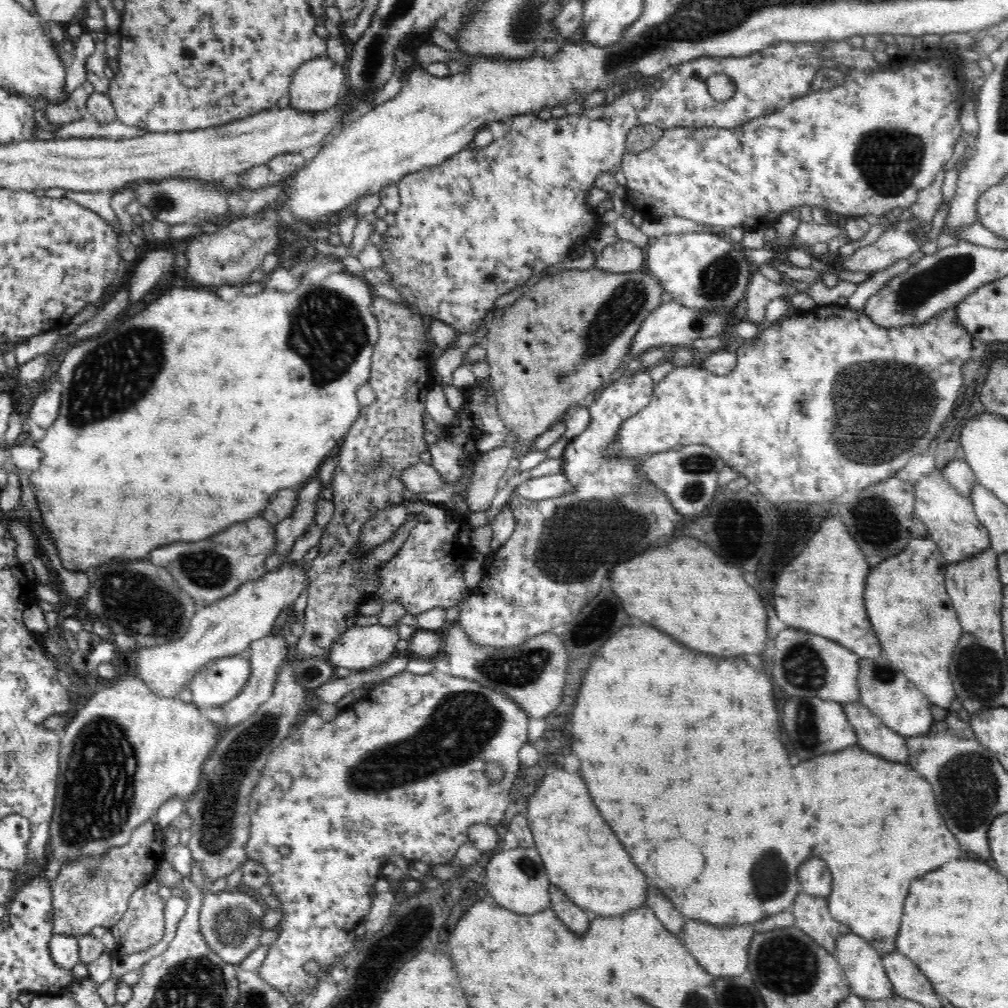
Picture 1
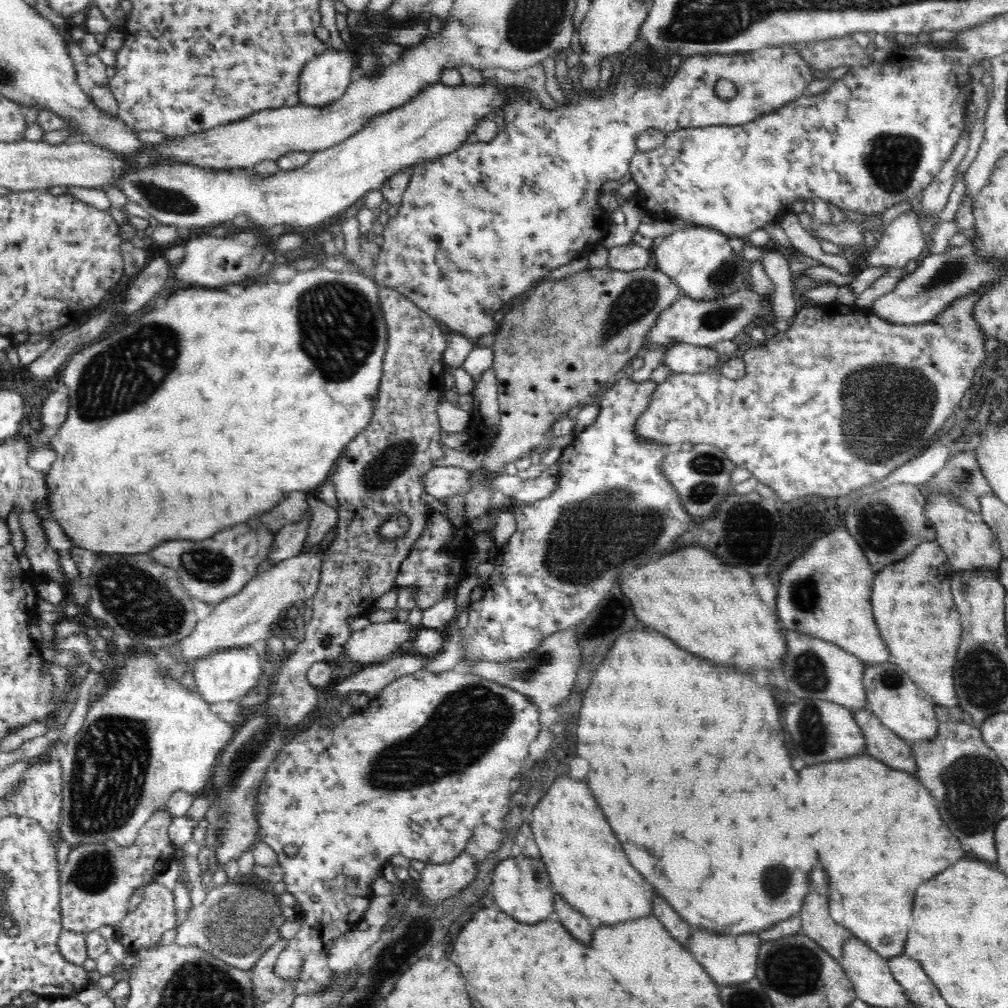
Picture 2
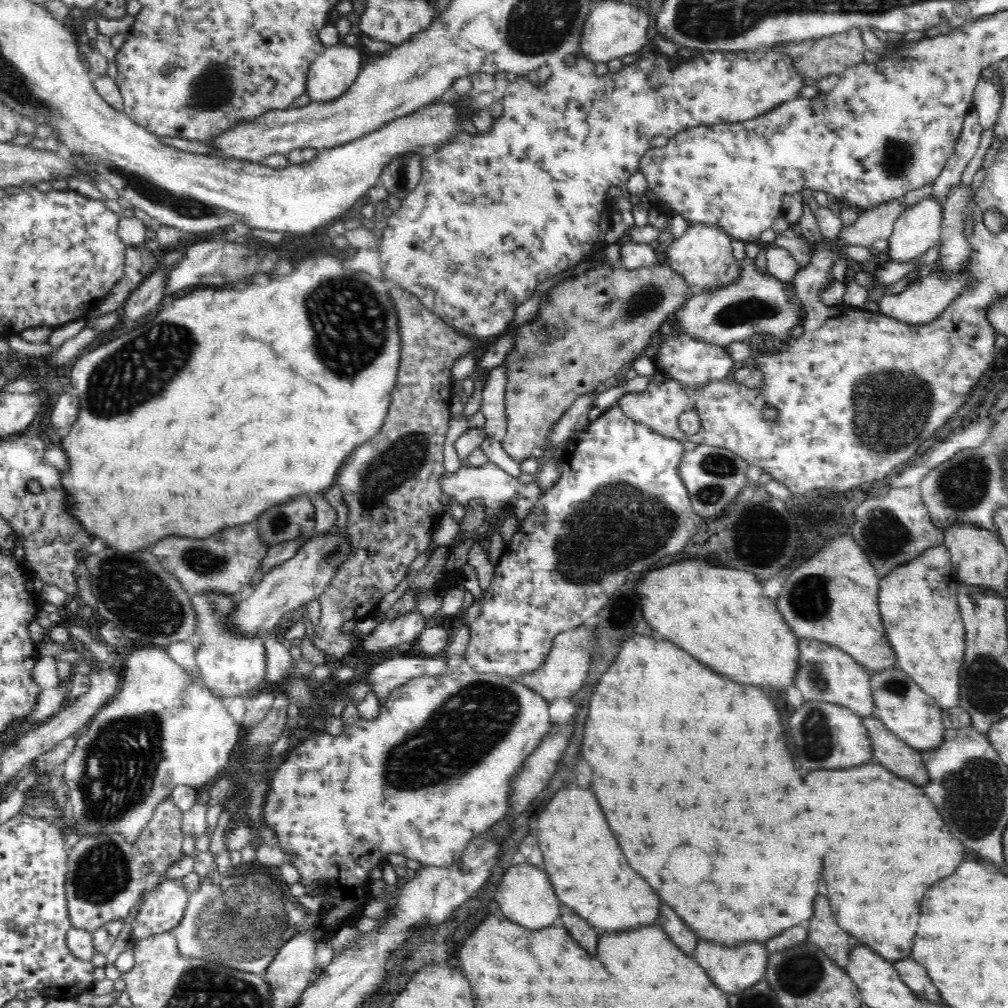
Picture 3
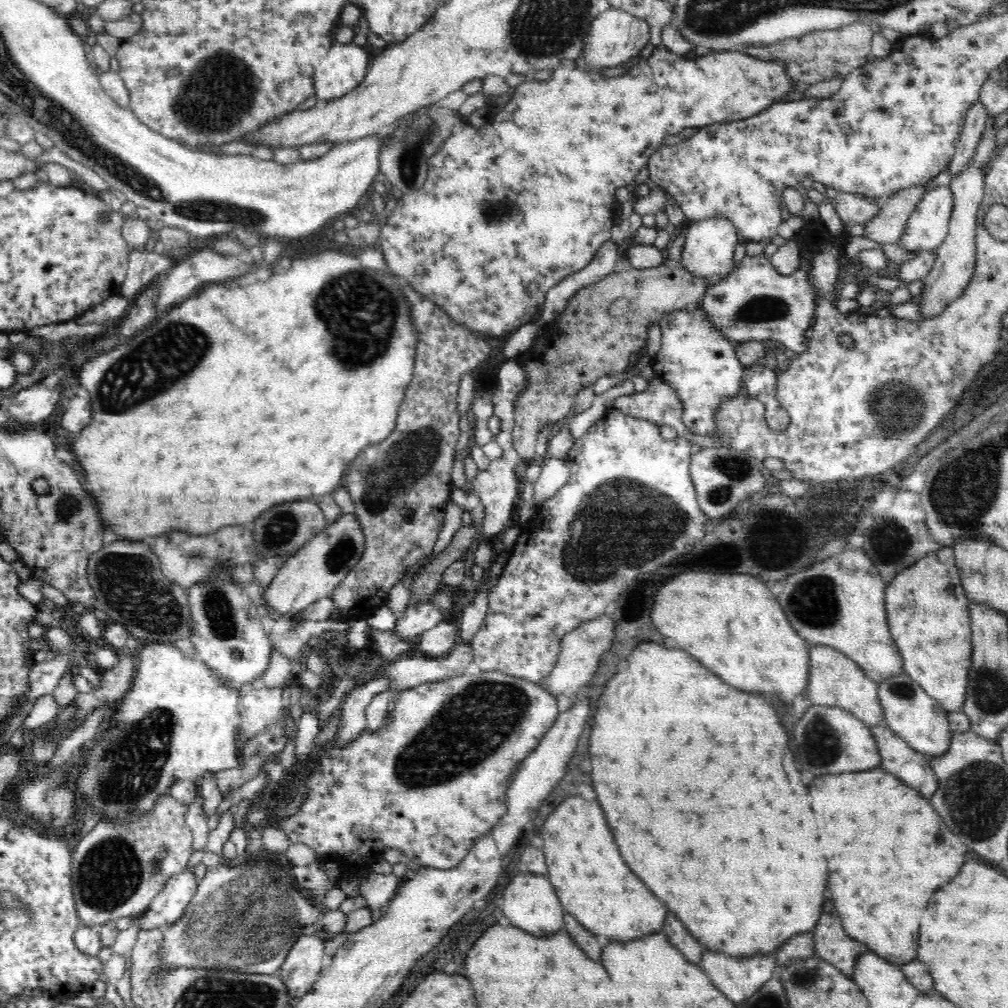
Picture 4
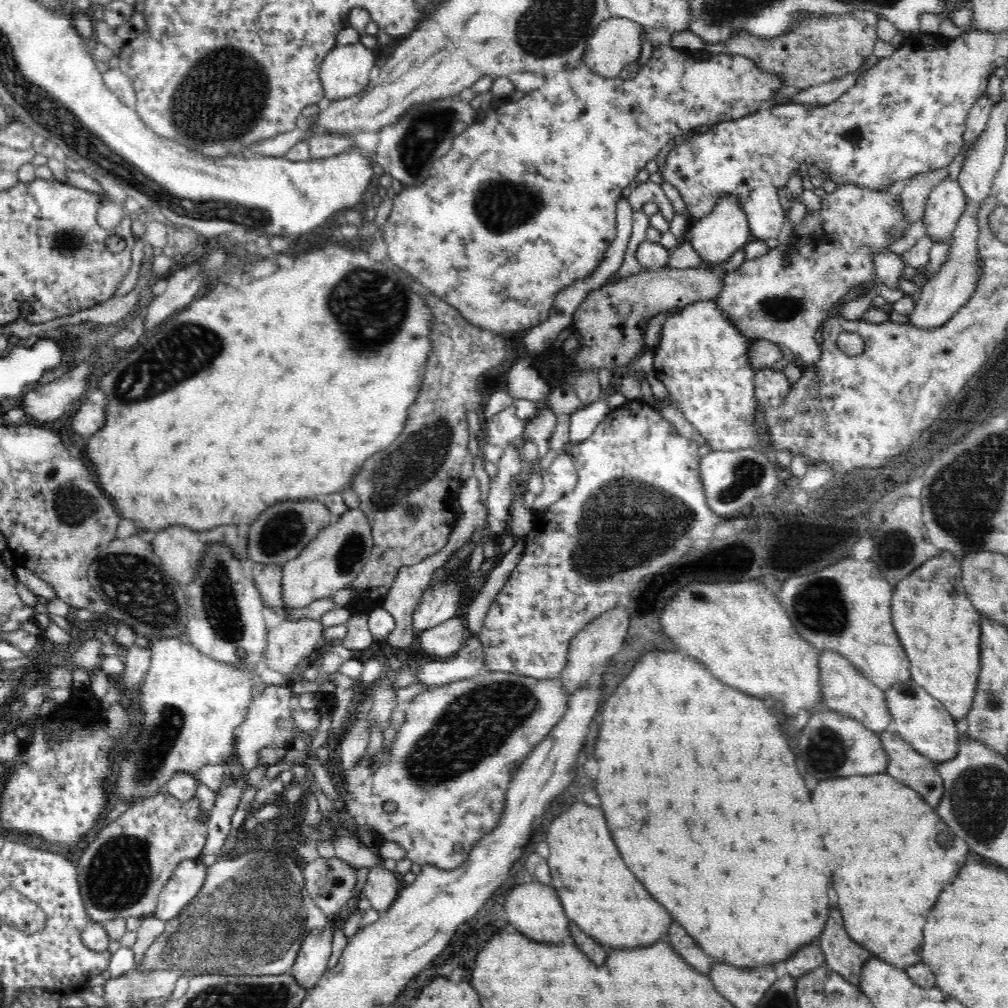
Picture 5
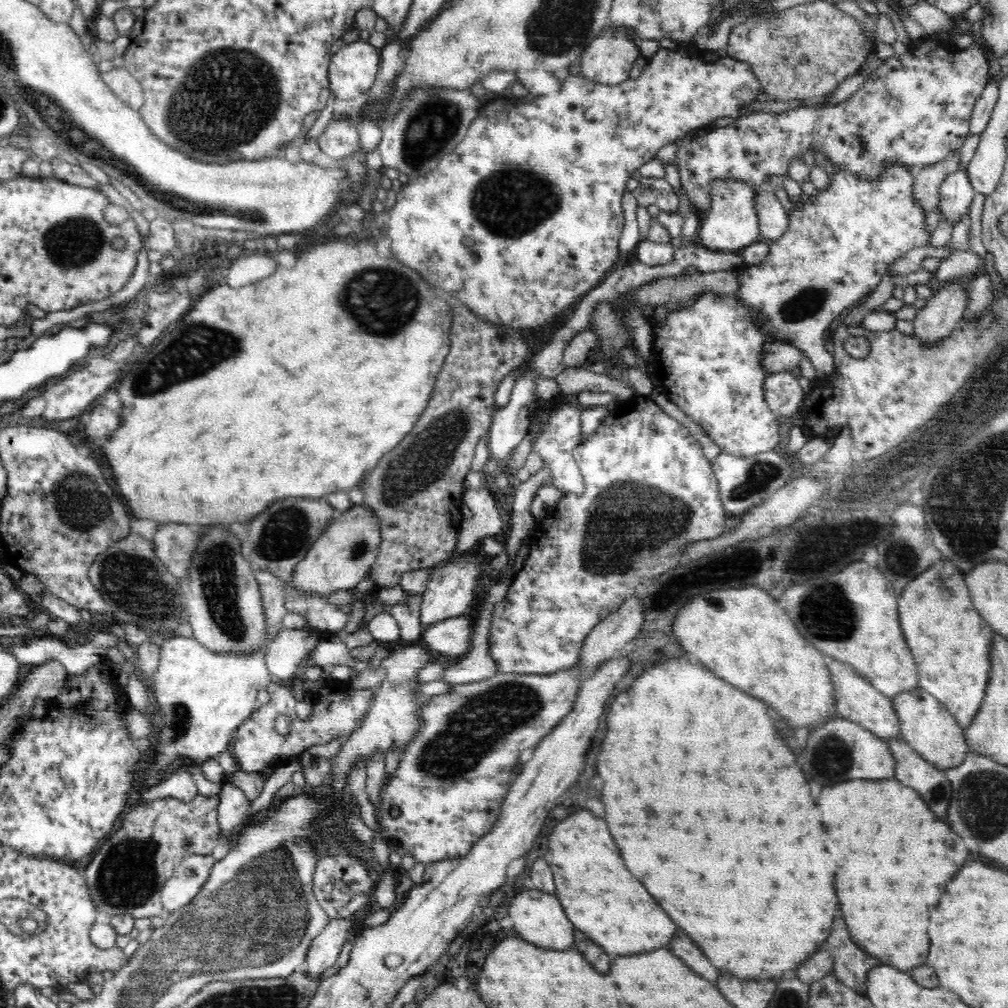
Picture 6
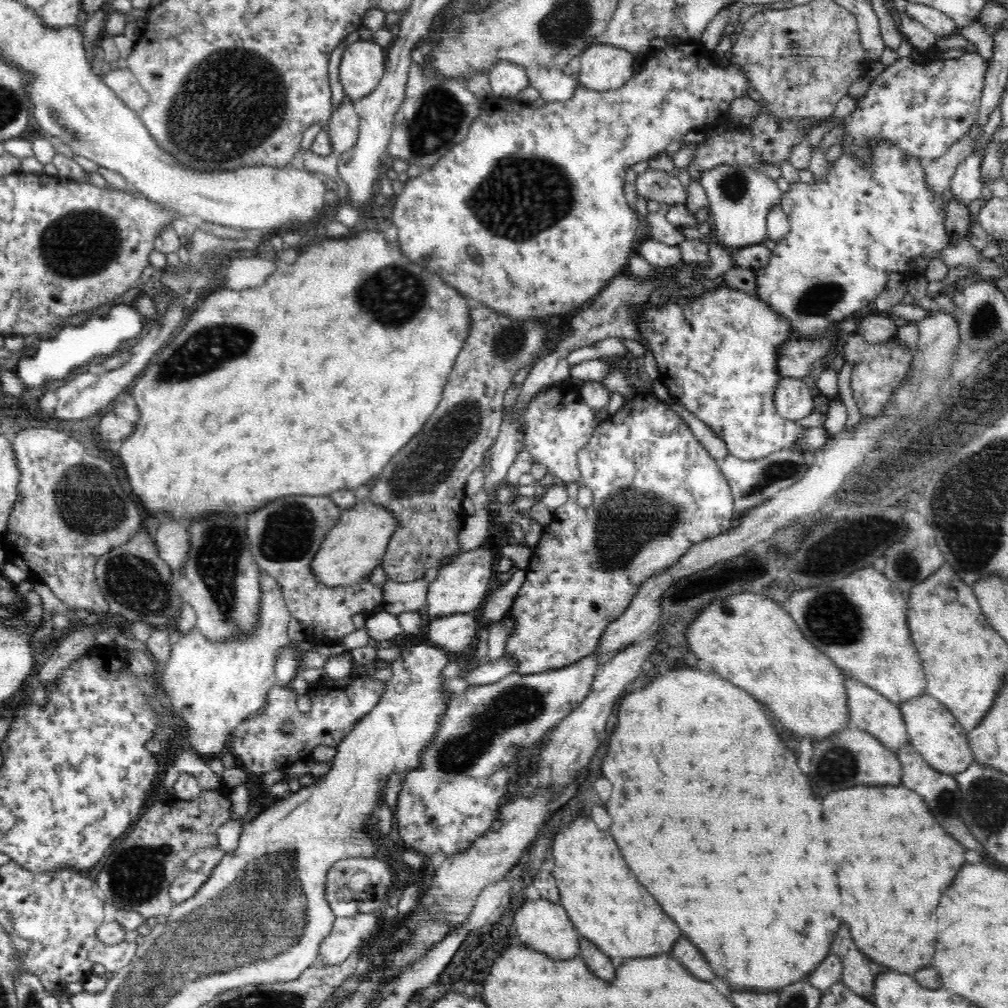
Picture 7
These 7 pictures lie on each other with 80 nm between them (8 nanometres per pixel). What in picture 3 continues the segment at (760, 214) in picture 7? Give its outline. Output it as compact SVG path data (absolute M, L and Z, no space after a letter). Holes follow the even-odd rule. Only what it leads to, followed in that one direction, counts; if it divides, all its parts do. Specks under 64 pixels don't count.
M698 223L690 224L683 235L667 246L668 268L676 271L684 279L685 286L696 293L720 290L740 280L742 268L732 255L733 238L718 226Z

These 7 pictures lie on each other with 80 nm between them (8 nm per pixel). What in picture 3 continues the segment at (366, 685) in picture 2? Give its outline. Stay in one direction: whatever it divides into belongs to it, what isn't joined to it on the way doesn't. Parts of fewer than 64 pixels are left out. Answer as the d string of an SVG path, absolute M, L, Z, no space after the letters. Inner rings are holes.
M443 654L429 658L403 655L398 658L386 658L384 662L374 665L362 682L368 683L370 690L385 700L394 688L412 680L413 677L426 676L426 674L438 676L450 672L446 660Z

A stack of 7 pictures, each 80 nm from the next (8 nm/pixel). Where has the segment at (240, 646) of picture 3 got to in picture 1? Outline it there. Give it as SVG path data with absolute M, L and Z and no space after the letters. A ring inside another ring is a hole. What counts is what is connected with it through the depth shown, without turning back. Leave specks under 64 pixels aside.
M226 656L206 664L189 684L192 702L198 710L222 707L242 692L250 678L250 660L242 656Z

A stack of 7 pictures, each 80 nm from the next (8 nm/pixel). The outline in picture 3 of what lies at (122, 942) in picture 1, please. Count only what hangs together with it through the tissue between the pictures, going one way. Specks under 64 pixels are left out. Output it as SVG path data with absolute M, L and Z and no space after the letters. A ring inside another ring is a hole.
M166 879L158 884L146 896L139 912L131 921L132 944L147 936L174 930L183 919L189 895L181 880Z

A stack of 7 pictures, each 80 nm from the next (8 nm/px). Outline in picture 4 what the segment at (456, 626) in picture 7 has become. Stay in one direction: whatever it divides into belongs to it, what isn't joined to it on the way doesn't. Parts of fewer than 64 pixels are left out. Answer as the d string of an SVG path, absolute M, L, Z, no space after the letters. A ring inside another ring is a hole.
M446 621L440 622L436 627L425 630L415 640L415 643L429 658L444 657L446 654L449 654L458 643L458 628L456 628L456 624L451 624Z

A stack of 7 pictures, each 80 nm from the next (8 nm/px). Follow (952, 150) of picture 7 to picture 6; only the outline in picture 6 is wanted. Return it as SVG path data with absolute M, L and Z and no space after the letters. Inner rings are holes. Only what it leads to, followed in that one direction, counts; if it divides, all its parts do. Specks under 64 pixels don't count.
M958 149L958 151L948 155L942 162L919 169L914 173L915 181L914 188L912 188L914 199L916 199L916 203L922 205L924 213L926 213L924 229L930 234L940 222L940 212L936 211L936 206L940 202L940 186L950 174L957 172L959 167L960 153Z

